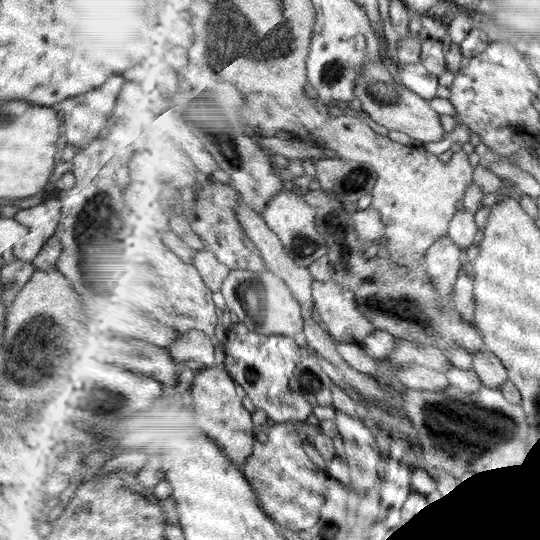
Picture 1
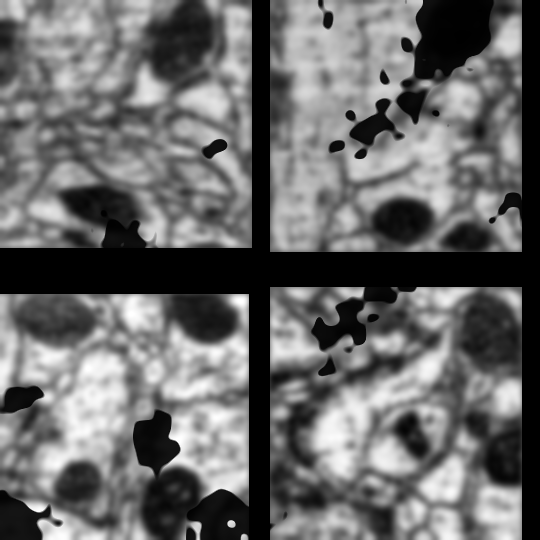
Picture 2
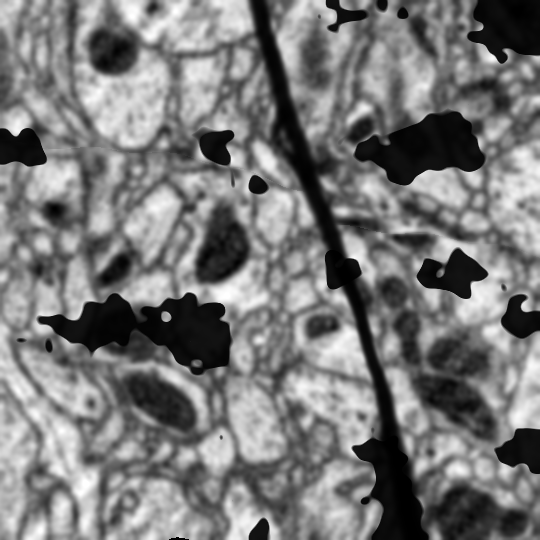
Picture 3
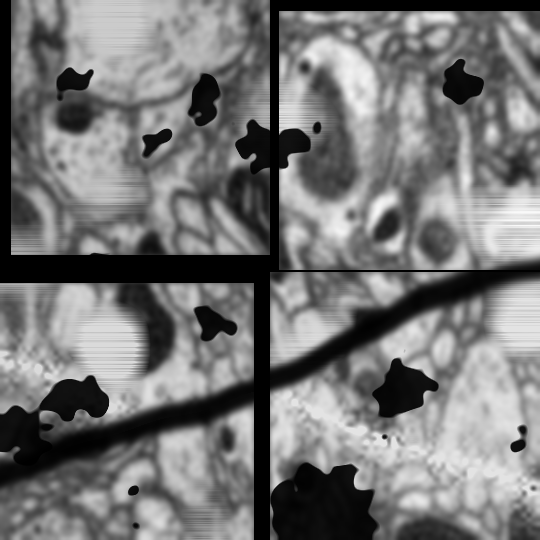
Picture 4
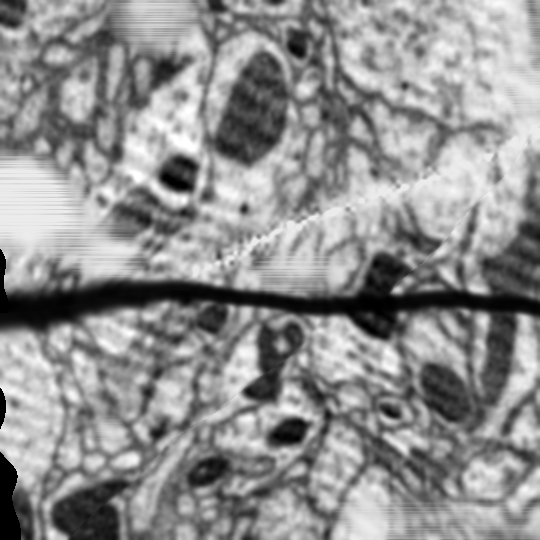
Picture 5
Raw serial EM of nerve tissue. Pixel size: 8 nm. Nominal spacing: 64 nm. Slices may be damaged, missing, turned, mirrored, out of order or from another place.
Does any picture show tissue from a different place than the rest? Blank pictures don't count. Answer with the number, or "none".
2

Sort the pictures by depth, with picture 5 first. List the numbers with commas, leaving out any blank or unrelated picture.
5, 1, 4, 3

